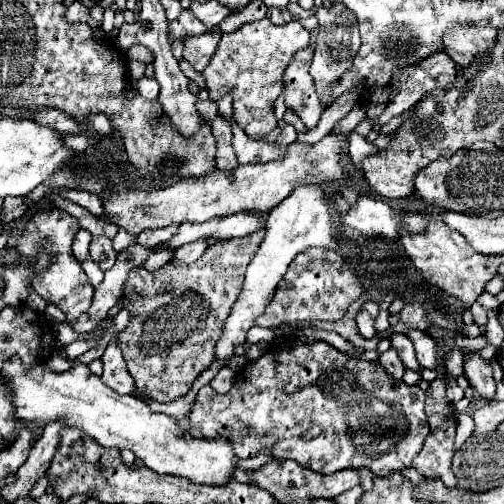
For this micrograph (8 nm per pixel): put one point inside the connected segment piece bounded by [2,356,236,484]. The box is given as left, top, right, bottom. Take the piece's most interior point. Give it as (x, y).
(114, 420)

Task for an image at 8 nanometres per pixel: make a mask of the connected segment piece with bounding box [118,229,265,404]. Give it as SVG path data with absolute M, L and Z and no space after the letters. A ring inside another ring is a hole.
M262 229L246 238L212 242L202 254L202 258L196 260L194 264L168 262L154 274L146 272L144 268L134 268L134 272L130 272L130 280L126 282L122 300L124 300L124 308L132 316L128 328L118 334L120 340L118 346L124 352L128 372L136 382L136 390L146 400L156 400L164 404L178 400L190 390L192 382L212 364L216 356L216 342L220 340L226 318L230 316L230 310L242 292L246 264L256 254L264 235L265 230Z

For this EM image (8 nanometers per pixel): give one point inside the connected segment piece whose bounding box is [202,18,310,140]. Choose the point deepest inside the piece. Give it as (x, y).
(248, 64)

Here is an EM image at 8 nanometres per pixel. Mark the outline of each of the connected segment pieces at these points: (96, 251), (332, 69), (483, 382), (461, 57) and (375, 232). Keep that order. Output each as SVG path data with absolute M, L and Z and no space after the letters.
M94 236L90 242L90 258L98 264L102 272L110 270L116 262L116 250L112 248L112 240L106 236Z
M332 4L330 8L322 6L316 10L314 16L318 18L320 34L316 38L316 52L314 52L314 60L310 66L310 76L314 78L320 100L326 106L330 106L332 104L332 86L342 78L342 74L346 70L350 70L354 56L360 48L360 34L358 34L358 26L356 26L356 16L350 14L348 8L342 8L342 4Z
M466 352L468 358L464 358L462 362L462 372L468 378L468 382L478 390L480 396L484 396L486 400L494 398L494 378L492 378L492 368L490 362L484 360L478 352Z
M456 24L442 36L444 52L458 64L468 66L476 54L488 54L496 40L498 30L494 26L474 26L474 24Z
M358 196L344 216L344 226L356 228L364 236L380 236L388 240L398 238L398 218L390 204L372 196Z

